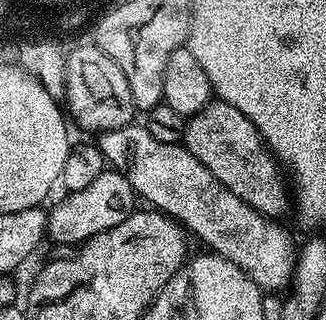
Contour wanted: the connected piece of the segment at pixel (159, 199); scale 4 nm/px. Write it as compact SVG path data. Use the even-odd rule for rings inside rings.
M141 123L109 129L98 134L95 143L103 151L106 162L118 172L126 174L133 189L146 204L180 222L192 236L194 234L203 241L210 252L235 263L262 290L269 291L279 288L280 285L285 287L290 284L297 254L297 245L293 243L290 235L276 220L262 216L250 205L243 203L234 192L228 191L195 155L187 151L184 144L161 143Z

